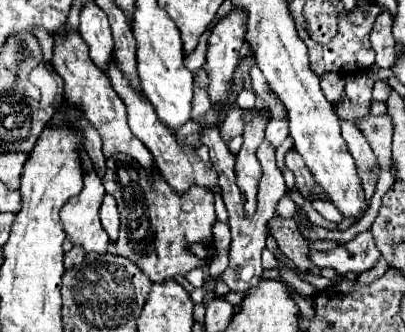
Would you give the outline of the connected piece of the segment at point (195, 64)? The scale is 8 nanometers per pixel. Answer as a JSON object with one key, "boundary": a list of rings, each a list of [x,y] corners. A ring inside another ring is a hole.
{"boundary":[[[209,31],[207,33],[203,33],[201,35],[201,39],[199,39],[199,45],[197,45],[197,49],[191,53],[191,55],[187,55],[185,57],[185,67],[189,69],[189,71],[197,71],[199,67],[203,67],[205,65],[205,51],[207,51],[207,39],[209,39]]]}

